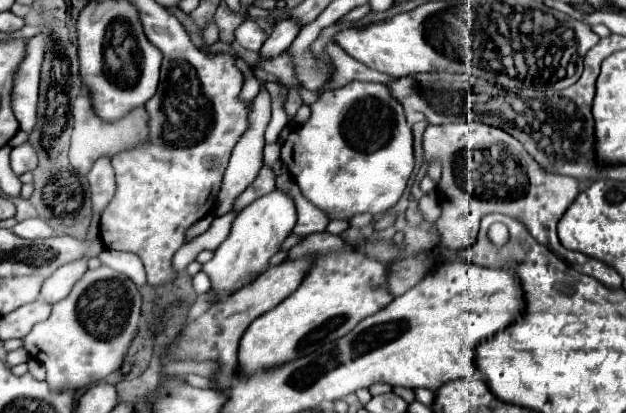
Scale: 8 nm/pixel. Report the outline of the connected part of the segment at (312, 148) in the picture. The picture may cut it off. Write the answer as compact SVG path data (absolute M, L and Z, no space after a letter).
M352 81L352 83L348 83L348 85L340 87L340 89L324 91L322 97L320 97L316 103L310 105L310 111L312 111L312 115L310 115L310 119L306 121L306 125L302 125L300 129L294 129L294 131L288 135L286 143L282 145L282 155L280 155L280 159L284 161L284 165L286 165L288 171L290 171L292 179L300 185L302 195L304 195L308 201L312 201L316 207L324 209L324 211L330 215L330 219L352 219L352 215L356 215L356 213L380 215L380 213L390 211L390 209L398 203L398 199L402 197L402 193L404 193L404 189L406 189L406 183L408 183L408 179L410 179L410 175L412 175L412 169L414 169L414 155L412 155L412 131L410 131L410 127L408 127L408 123L406 123L406 119L404 119L402 105L390 95L388 87L386 87L386 85L380 85L380 83Z

